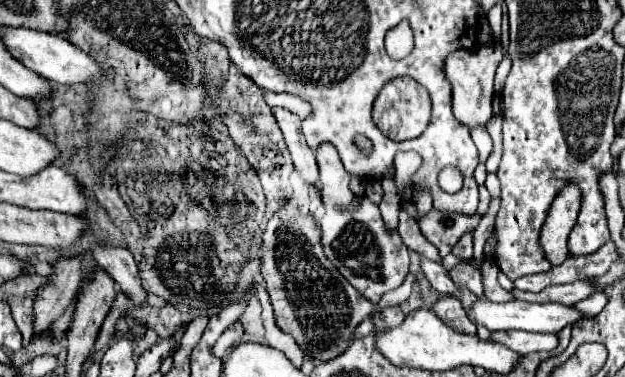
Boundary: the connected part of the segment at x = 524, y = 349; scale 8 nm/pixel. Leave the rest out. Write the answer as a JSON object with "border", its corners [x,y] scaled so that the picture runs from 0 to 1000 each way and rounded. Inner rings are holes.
{"border":[[[800,875],[784,891],[787,902],[810,912],[822,934],[832,934],[835,944],[851,934],[880,934],[893,918],[890,886],[861,886],[861,881],[842,881],[842,875]]]}

